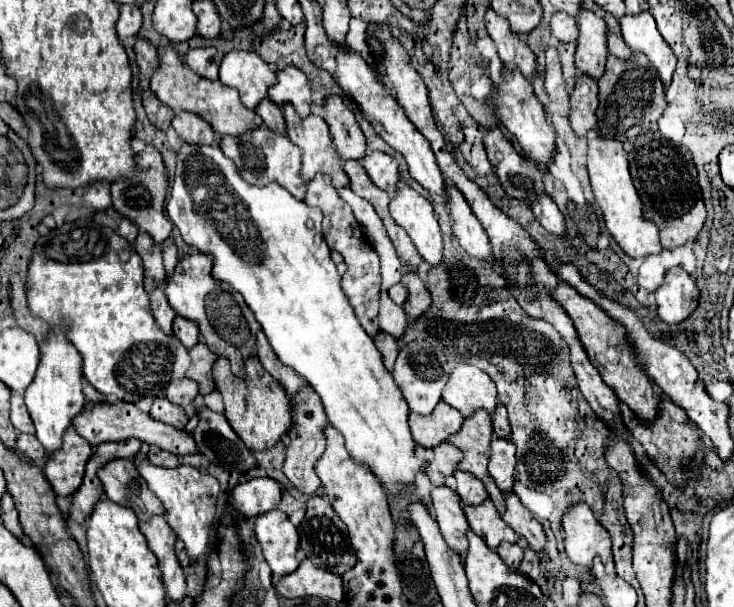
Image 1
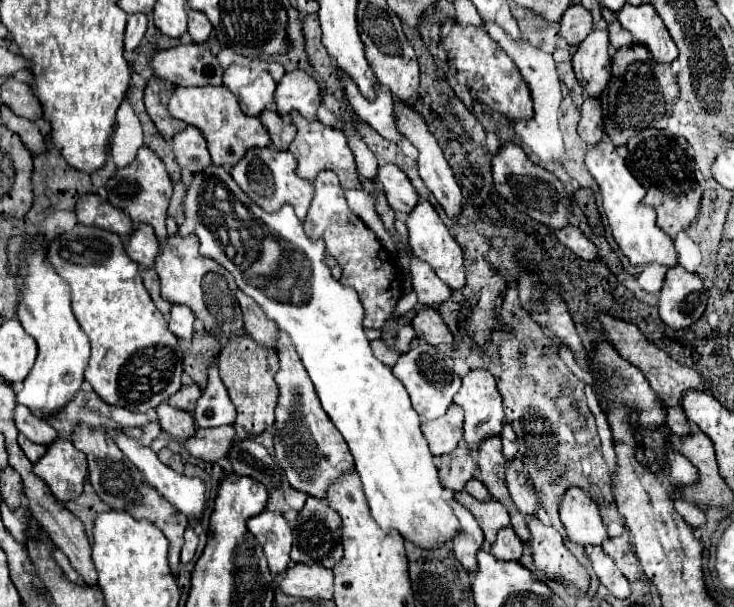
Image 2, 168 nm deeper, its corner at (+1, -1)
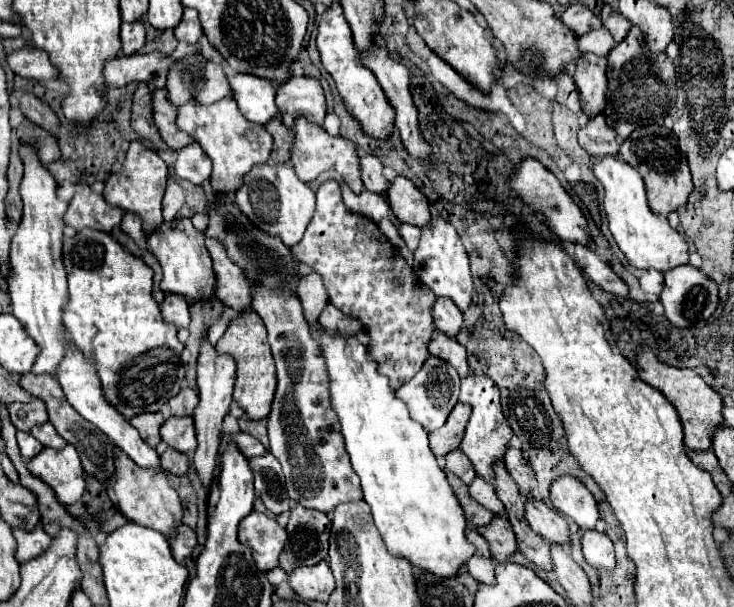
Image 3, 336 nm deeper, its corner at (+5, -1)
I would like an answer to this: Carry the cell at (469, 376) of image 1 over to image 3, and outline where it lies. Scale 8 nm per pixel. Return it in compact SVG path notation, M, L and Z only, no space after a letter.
M469 375L461 381L461 393L459 393L459 401L461 403L469 403L473 407L471 419L467 423L465 429L465 437L461 441L461 451L471 459L475 471L487 479L487 483L495 481L495 471L493 471L493 463L495 461L503 461L509 441L513 437L513 429L507 425L507 419L501 411L501 403L499 403L499 389L497 385L485 377L485 375Z

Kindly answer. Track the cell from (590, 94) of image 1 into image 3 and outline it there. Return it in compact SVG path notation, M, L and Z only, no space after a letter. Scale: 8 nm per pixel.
M601 115L589 119L589 123L579 131L579 143L591 157L607 157L619 153L619 137Z

